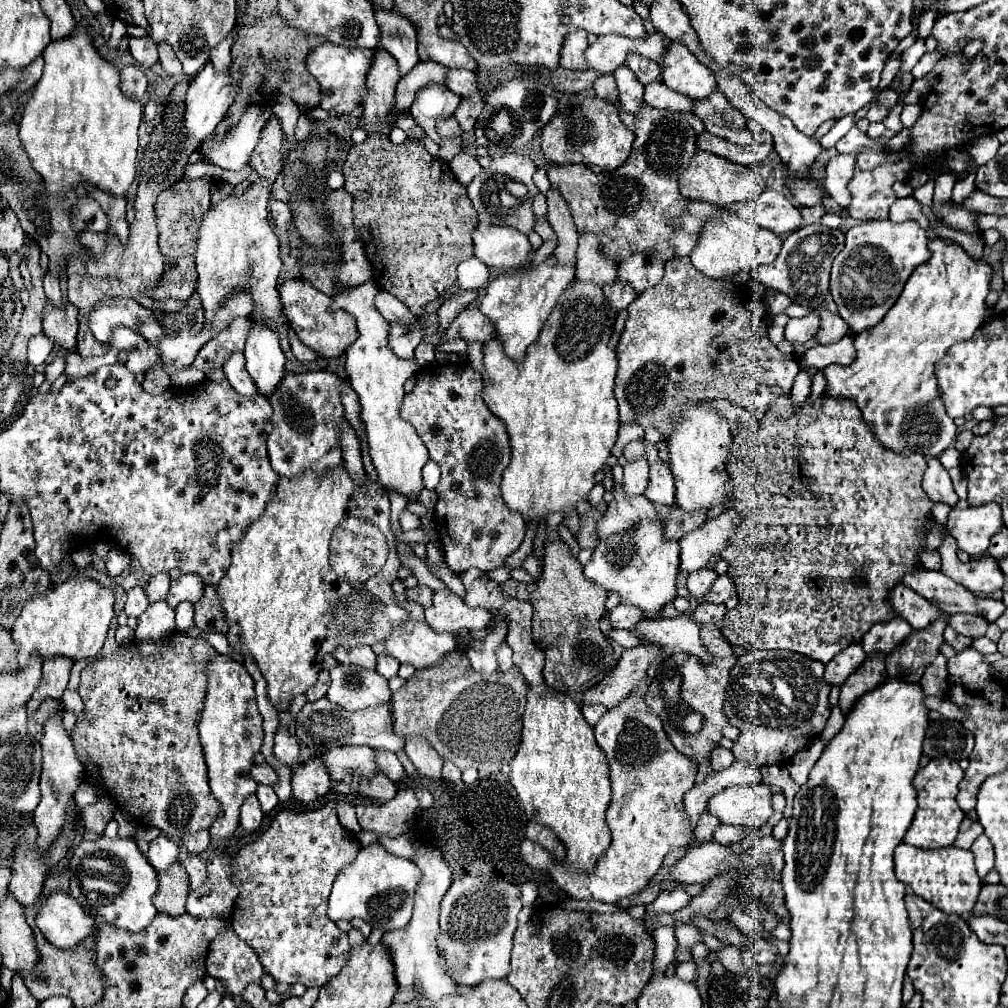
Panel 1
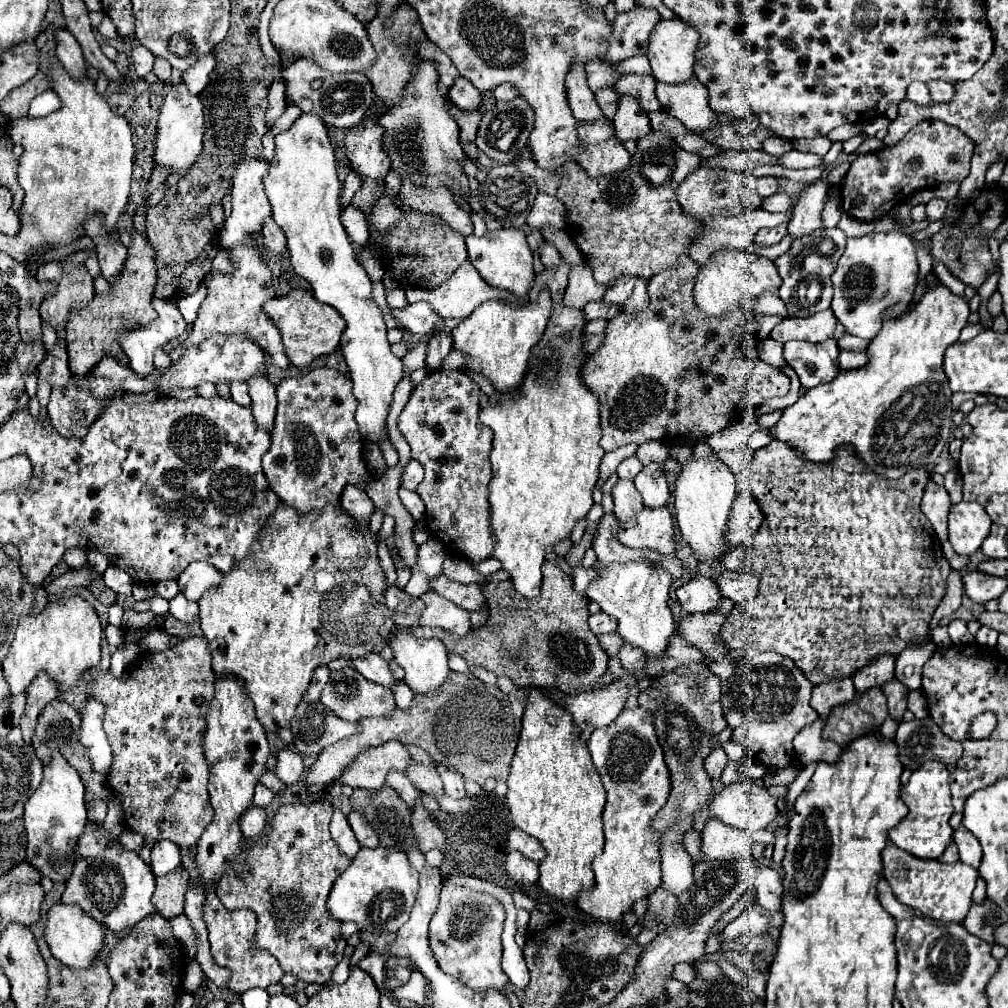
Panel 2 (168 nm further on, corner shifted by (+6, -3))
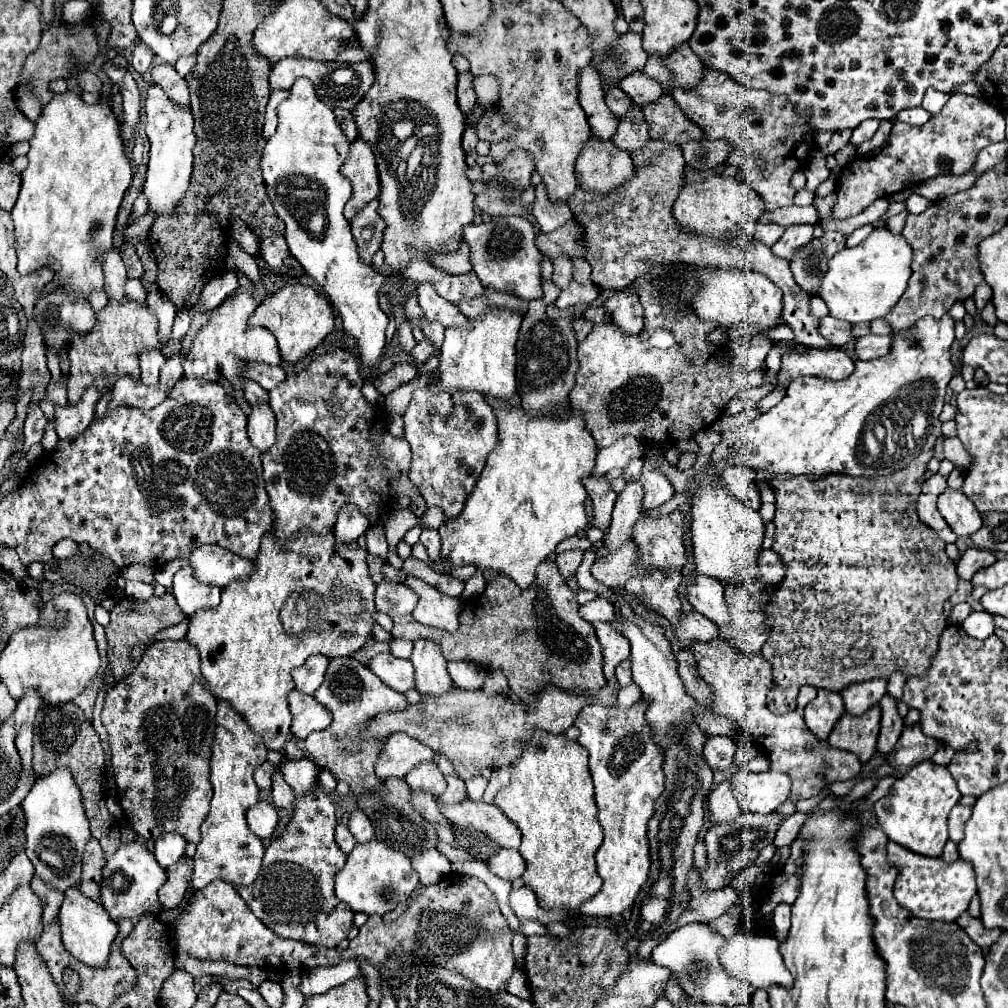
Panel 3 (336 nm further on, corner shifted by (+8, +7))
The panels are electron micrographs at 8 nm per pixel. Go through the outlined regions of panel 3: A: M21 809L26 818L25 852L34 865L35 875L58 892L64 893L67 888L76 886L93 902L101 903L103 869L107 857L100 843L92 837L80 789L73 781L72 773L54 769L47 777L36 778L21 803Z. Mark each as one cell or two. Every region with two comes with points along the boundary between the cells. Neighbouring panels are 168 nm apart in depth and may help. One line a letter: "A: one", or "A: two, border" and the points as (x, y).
A: two, border (92, 837), (87, 842), (82, 854), (79, 886)

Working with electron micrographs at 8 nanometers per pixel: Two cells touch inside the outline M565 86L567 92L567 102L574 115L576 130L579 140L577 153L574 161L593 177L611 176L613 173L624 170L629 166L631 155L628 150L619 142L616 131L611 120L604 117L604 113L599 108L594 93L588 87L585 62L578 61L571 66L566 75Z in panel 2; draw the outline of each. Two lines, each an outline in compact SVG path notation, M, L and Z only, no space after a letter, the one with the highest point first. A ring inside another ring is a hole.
M578 61L571 66L566 75L565 86L567 102L576 121L592 122L604 118L594 93L588 87L585 62Z
M611 120L576 122L579 140L574 161L593 177L611 176L629 166L631 155L619 142Z

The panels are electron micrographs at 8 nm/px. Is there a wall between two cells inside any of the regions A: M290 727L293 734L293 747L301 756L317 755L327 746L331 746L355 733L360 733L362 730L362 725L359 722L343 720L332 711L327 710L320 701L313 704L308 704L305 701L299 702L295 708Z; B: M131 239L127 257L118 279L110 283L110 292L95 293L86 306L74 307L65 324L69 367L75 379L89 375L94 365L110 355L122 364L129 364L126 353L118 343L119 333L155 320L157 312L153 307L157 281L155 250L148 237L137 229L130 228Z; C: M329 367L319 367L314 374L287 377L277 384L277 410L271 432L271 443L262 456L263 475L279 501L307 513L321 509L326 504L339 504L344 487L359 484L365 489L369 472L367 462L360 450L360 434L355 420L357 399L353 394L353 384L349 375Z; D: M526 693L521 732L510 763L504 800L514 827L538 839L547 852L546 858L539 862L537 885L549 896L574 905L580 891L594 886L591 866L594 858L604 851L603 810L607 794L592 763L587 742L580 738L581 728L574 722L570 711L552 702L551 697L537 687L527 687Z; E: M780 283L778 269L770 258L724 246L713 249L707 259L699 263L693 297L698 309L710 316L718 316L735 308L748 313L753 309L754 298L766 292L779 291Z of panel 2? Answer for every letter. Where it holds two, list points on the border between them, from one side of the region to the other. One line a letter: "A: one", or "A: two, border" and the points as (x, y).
A: one
B: one
C: one
D: one
E: one

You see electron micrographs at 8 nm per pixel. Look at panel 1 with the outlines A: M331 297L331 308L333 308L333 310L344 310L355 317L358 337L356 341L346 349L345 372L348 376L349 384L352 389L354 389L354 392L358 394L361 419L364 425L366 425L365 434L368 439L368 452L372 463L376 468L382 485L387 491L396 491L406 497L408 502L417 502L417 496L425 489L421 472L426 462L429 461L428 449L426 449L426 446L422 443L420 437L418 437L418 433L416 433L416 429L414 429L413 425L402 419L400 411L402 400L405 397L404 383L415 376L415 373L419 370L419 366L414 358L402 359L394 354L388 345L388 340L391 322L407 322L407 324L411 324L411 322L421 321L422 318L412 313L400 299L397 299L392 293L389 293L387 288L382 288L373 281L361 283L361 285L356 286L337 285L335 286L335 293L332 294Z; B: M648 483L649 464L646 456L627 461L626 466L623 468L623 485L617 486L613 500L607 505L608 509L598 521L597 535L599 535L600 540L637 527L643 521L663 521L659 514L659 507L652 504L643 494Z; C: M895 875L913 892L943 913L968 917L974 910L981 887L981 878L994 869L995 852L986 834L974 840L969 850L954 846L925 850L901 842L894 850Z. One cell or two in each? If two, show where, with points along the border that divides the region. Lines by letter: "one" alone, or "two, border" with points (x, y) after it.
A: two, border (382, 289), (376, 294), (374, 305), (390, 322)
B: two, border (622, 486), (622, 490), (628, 496), (643, 494)
C: two, border (968, 850), (972, 853), (975, 869), (981, 877)

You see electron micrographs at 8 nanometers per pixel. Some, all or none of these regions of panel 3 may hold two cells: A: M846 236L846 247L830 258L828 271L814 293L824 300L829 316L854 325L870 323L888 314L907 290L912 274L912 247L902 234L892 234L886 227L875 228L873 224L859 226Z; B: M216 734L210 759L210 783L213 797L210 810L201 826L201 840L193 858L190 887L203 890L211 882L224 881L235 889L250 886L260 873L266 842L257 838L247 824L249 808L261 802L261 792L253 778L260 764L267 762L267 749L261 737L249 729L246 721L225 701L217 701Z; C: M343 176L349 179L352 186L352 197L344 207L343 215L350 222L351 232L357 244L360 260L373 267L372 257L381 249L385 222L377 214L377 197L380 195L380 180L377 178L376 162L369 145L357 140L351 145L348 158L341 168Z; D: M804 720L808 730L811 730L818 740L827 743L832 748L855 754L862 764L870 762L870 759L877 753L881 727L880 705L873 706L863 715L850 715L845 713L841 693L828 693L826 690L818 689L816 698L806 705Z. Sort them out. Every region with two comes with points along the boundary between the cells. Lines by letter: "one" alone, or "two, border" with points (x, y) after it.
A: two, border (875, 228), (856, 245), (846, 247)
B: one
C: two, border (376, 199), (372, 199), (349, 221)
D: two, border (844, 712), (833, 725), (827, 737), (827, 742)

